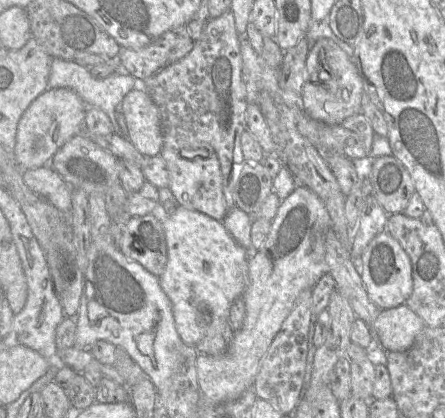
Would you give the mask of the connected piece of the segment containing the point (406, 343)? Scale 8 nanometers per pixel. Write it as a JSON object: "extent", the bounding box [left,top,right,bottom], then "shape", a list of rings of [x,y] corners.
{"extent":[373,304,424,352],"shape":[[[403,304],[380,310],[373,324],[373,333],[387,352],[402,352],[413,345],[424,327],[423,320]]]}

